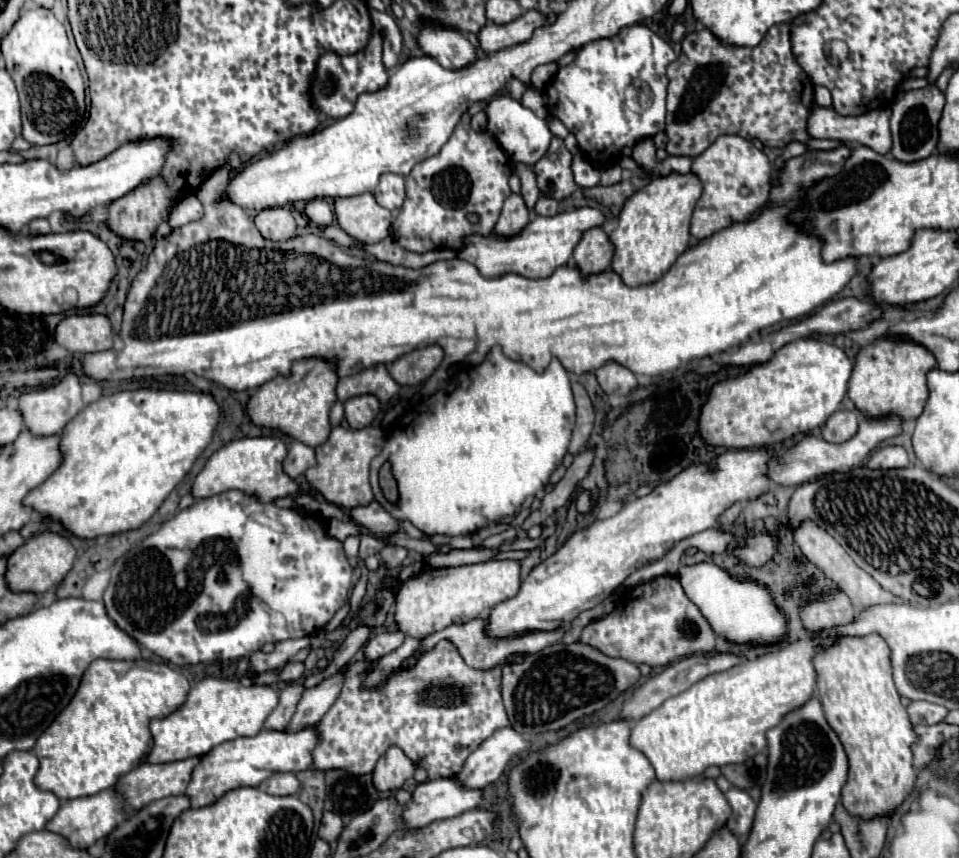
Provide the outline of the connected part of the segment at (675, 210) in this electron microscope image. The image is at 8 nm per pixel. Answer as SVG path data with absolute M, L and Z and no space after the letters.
M670 172L650 180L644 188L626 200L618 216L618 228L610 234L610 240L616 246L612 270L618 272L628 286L656 282L676 262L678 254L688 248L690 216L700 194L702 184L696 174Z

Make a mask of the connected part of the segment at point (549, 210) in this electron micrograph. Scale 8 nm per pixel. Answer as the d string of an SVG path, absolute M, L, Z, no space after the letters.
M540 196L534 206L534 212L538 216L554 216L558 212L558 200L548 198L548 196Z

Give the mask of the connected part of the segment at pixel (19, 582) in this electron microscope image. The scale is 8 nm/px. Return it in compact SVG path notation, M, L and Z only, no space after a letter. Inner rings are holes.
M56 532L36 534L10 554L6 582L10 582L10 590L34 590L36 594L44 594L66 578L66 574L72 568L74 556L76 556L76 548L72 546L68 536Z

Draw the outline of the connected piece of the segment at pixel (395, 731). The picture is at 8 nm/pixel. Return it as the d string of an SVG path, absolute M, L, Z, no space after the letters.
M440 640L432 650L420 654L418 662L412 668L398 668L386 676L382 684L376 688L364 688L362 682L372 670L372 664L366 660L358 660L348 664L346 670L346 686L342 694L334 702L334 706L326 712L326 716L318 722L320 746L314 750L314 766L320 770L342 768L356 776L370 774L380 758L390 746L402 748L402 752L420 768L428 772L430 780L442 778L446 774L458 774L466 762L466 758L496 730L510 726L504 702L502 702L502 664L490 670L470 668L458 648L450 640Z

